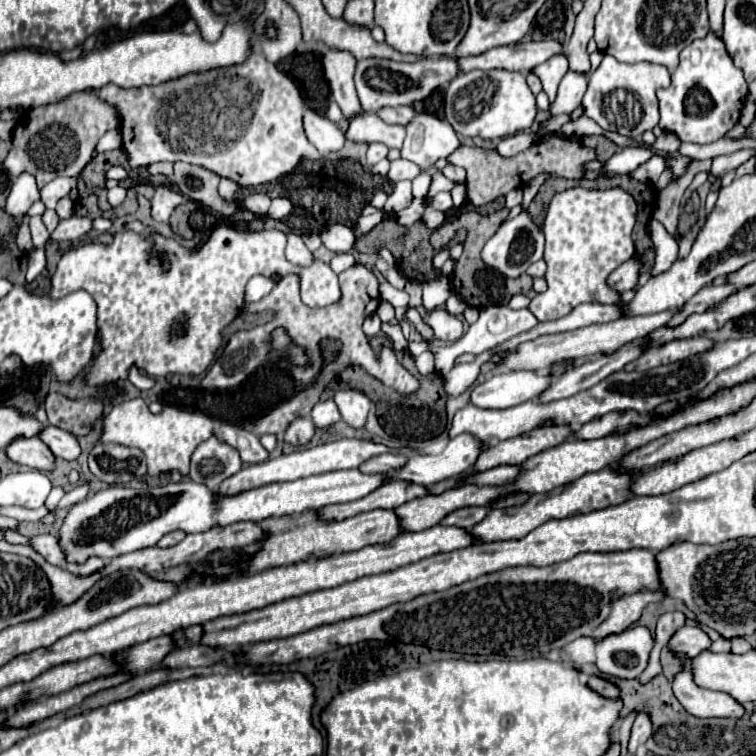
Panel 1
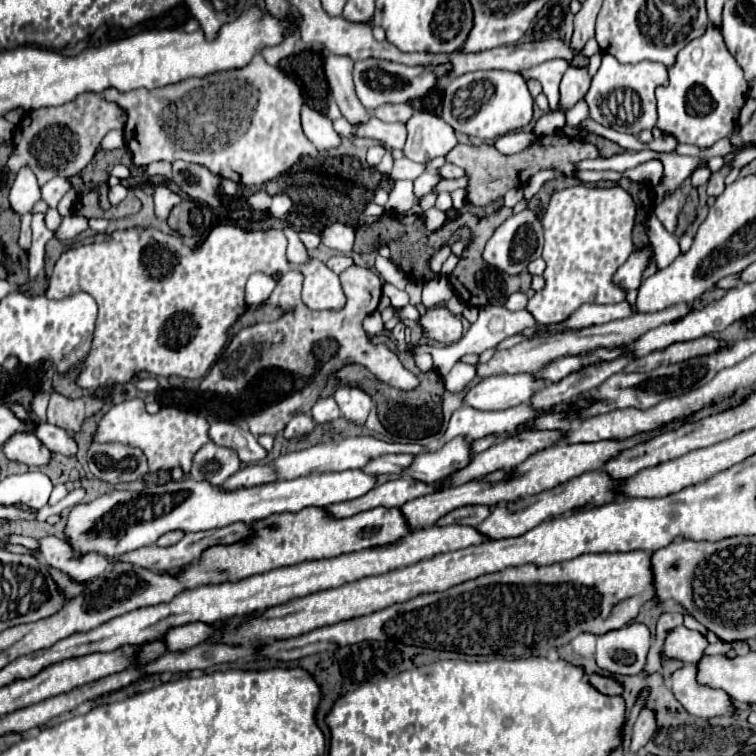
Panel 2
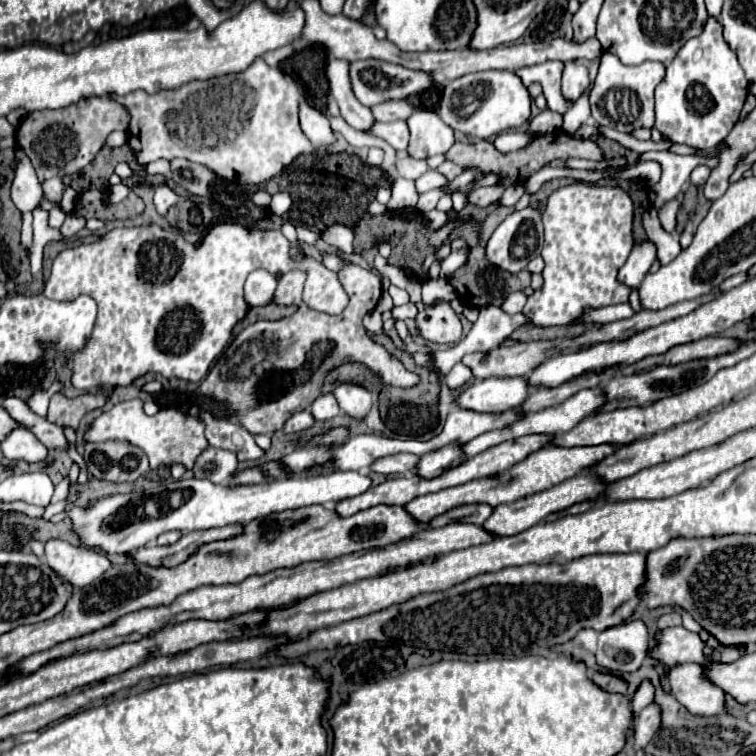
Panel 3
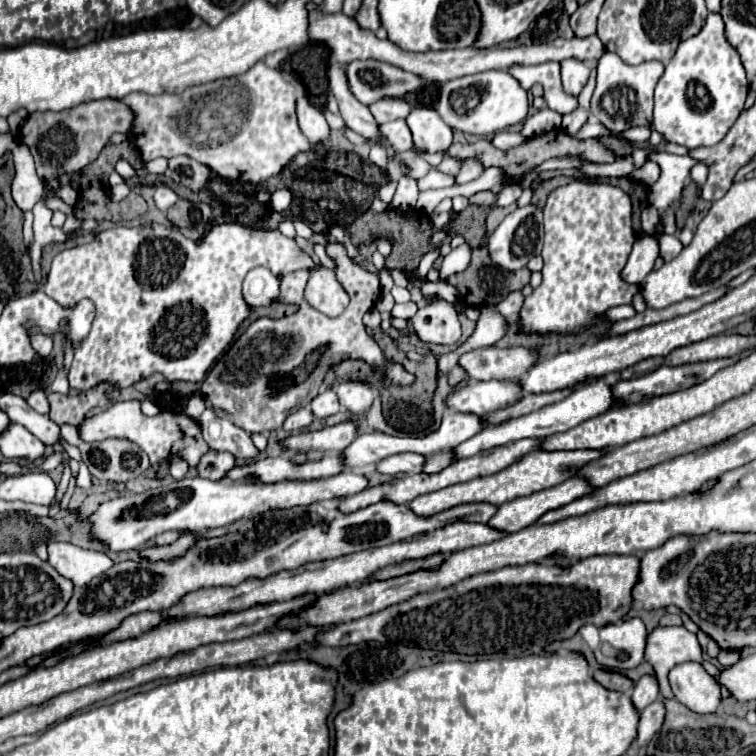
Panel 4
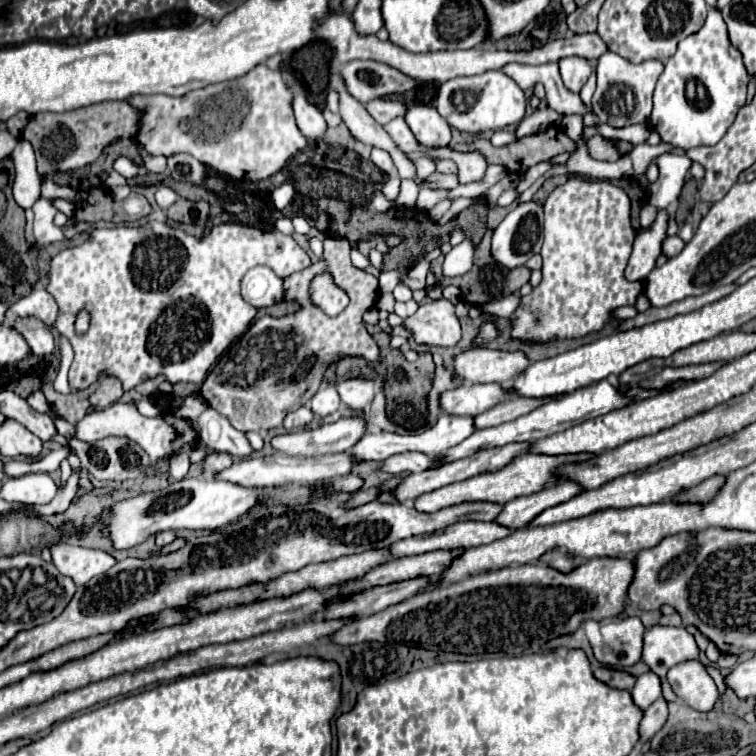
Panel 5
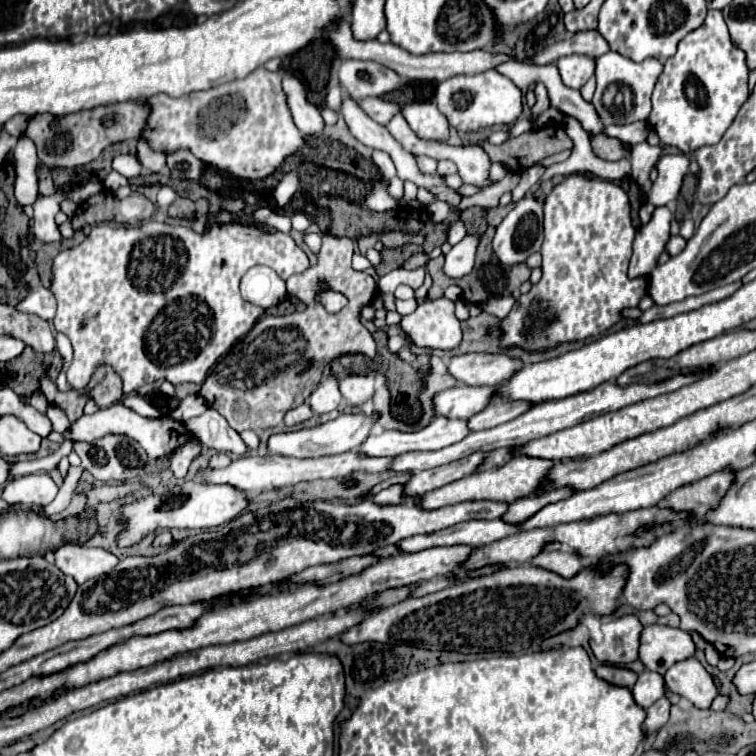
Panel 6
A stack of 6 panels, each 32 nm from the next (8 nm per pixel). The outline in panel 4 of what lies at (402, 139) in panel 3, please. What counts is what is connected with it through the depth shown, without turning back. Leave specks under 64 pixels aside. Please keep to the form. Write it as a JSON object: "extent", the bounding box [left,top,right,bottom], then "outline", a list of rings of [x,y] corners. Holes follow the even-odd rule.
{"extent":[380,118,414,152],"outline":[[[402,118],[392,120],[392,122],[388,122],[388,124],[382,124],[380,130],[384,132],[384,136],[390,140],[390,144],[392,144],[398,152],[406,152],[406,150],[412,150],[412,148],[414,148],[410,128],[408,128],[408,124],[406,124]]]}

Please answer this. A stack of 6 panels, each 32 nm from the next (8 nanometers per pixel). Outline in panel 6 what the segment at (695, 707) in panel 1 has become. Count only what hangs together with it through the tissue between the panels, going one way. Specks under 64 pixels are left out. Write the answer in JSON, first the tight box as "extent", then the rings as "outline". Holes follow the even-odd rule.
{"extent":[664,658,718,708],"outline":[[[696,658],[676,662],[668,668],[664,678],[666,686],[674,694],[690,700],[696,708],[710,708],[714,696],[718,694],[718,688],[714,686],[710,674]]]}

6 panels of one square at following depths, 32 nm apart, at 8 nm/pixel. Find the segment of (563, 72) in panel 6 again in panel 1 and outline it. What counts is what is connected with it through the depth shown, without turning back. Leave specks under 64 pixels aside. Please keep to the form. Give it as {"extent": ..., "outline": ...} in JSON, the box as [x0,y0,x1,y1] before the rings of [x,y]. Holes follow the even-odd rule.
{"extent":[550,70,588,114],"outline":[[[568,70],[560,82],[556,104],[550,106],[552,114],[570,114],[580,102],[588,88],[588,76],[582,72]]]}

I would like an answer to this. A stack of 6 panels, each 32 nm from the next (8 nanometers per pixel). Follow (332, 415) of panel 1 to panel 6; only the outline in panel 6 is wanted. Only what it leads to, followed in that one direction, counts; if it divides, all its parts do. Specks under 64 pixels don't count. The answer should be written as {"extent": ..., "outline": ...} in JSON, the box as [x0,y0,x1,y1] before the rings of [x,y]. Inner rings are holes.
{"extent":[308,376,342,414],"outline":[[[324,376],[326,380],[322,380],[316,390],[310,394],[308,398],[308,404],[312,408],[314,414],[324,414],[324,412],[330,412],[330,410],[336,410],[340,400],[342,400],[342,394],[340,394],[340,388],[338,388],[338,382],[332,380],[336,376]]]}

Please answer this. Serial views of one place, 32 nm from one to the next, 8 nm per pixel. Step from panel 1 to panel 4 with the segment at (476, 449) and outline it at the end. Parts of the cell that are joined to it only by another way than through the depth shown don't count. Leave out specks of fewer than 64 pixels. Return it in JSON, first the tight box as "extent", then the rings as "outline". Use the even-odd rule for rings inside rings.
{"extent":[424,452,452,472],"outline":[[[448,452],[428,456],[426,460],[428,460],[428,464],[424,464],[424,472],[440,472],[440,468],[444,468],[444,464],[452,464],[452,460],[448,460]]]}

